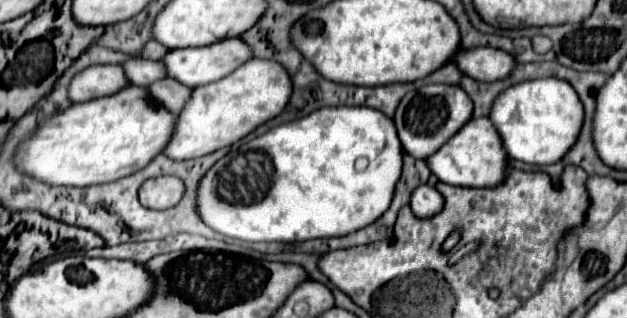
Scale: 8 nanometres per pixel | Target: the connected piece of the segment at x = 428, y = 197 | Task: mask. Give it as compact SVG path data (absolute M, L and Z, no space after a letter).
M421 185L421 187L413 189L409 205L411 205L415 215L419 215L419 217L431 217L431 215L435 215L443 207L443 197L437 195L435 187Z

